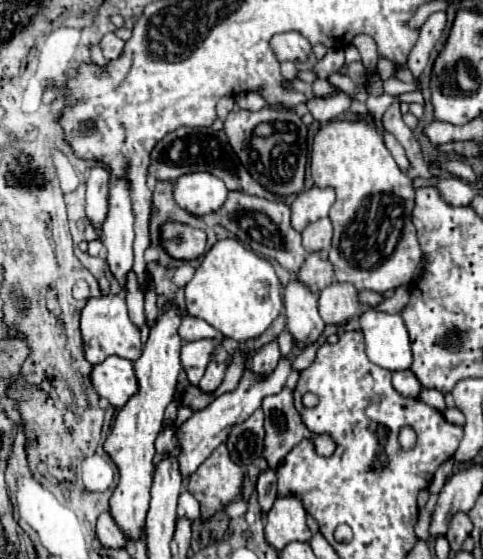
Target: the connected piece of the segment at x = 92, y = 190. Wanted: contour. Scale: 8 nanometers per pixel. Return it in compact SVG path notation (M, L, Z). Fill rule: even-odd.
M96 164L88 170L86 176L86 216L96 228L100 228L106 218L110 172L106 166Z

